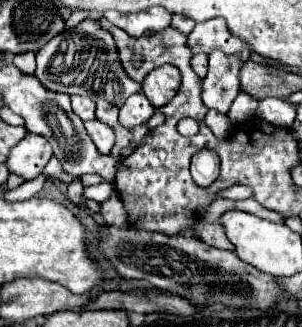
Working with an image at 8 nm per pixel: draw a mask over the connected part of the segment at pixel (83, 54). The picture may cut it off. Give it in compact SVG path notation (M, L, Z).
M85 18L75 28L63 30L55 38L51 38L37 52L35 76L39 78L39 82L43 82L45 88L49 88L53 92L81 94L81 96L89 96L95 100L97 120L103 124L109 124L115 133L116 141L110 153L113 157L123 158L125 154L129 154L129 150L133 146L137 146L137 142L141 142L141 138L145 134L149 134L145 124L126 129L119 126L119 122L117 122L117 114L119 114L119 108L123 106L125 98L129 98L135 92L141 92L141 84L131 80L127 76L127 72L123 70L119 52L115 46L115 38L107 28L101 26L99 18Z

